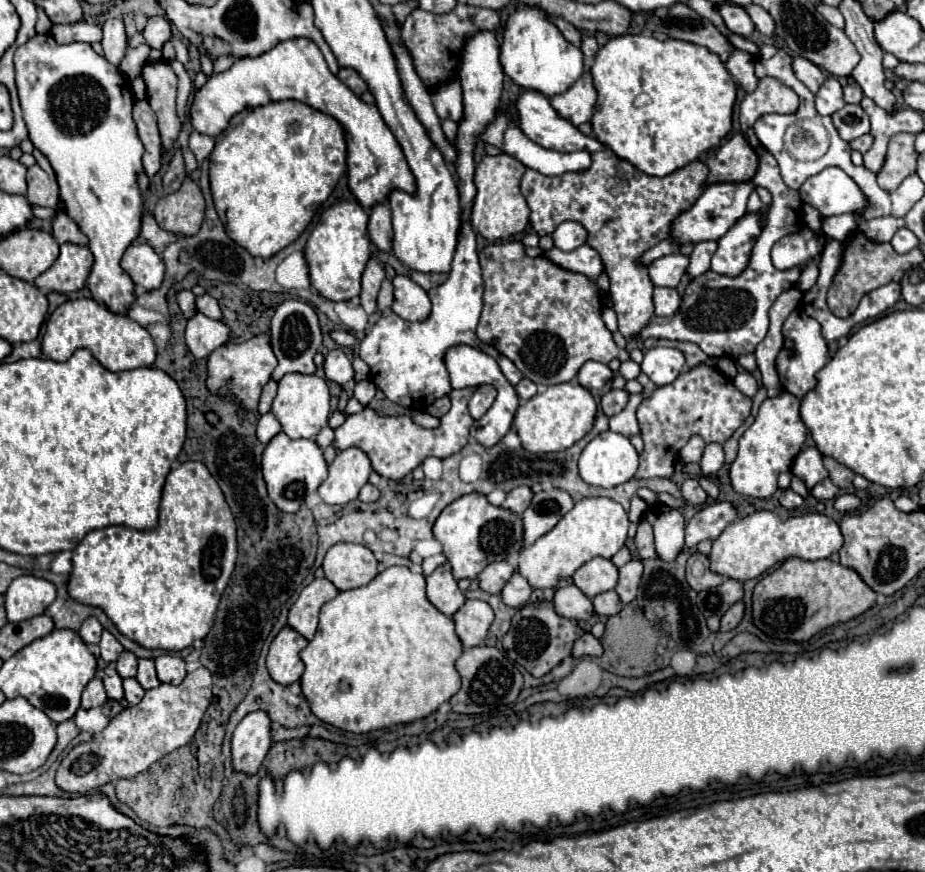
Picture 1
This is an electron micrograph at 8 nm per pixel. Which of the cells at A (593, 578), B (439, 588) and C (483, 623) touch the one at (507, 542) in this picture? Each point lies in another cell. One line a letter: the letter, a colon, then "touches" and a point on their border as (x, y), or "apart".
A: apart
B: touches (452, 572)
C: apart

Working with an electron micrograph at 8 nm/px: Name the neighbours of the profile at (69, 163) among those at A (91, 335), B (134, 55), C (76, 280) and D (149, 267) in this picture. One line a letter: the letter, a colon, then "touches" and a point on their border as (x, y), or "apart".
A: touches (107, 307)
B: touches (123, 74)
C: touches (92, 264)
D: touches (124, 269)

